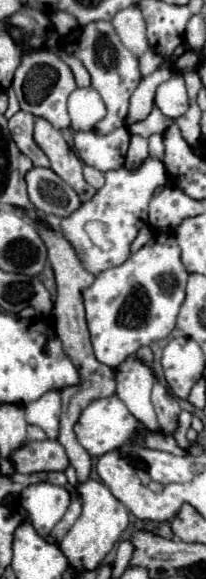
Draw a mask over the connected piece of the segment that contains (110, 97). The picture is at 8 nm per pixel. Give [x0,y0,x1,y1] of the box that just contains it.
[63,21,141,135]

